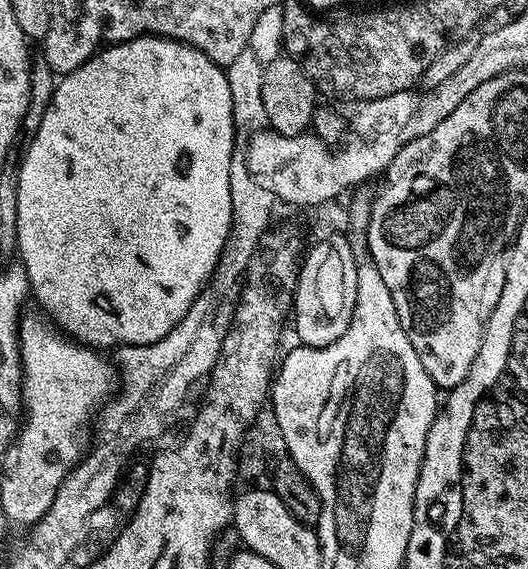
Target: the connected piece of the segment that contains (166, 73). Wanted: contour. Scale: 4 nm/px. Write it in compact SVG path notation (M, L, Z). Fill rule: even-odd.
M139 36L133 40L127 40L121 44L109 44L100 49L95 56L90 57L78 70L63 73L57 79L54 98L50 98L50 106L46 106L46 114L42 114L42 126L38 126L36 137L30 142L28 149L24 151L24 160L20 163L20 177L18 178L18 222L16 223L16 248L18 259L26 266L26 274L30 278L30 292L40 303L39 311L47 315L48 319L67 334L71 339L80 344L87 344L89 348L97 350L115 350L122 344L134 346L146 346L166 338L178 322L190 310L192 303L198 298L205 284L212 278L212 272L216 263L220 261L220 255L224 249L224 243L228 237L228 231L232 228L232 211L230 210L230 162L234 155L232 147L236 144L238 129L234 122L234 110L230 102L230 82L228 73L221 65L215 64L206 54L202 54L194 46L183 44L180 40L167 40L164 36Z

